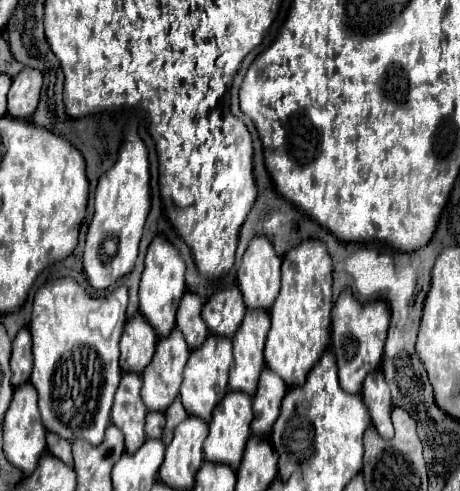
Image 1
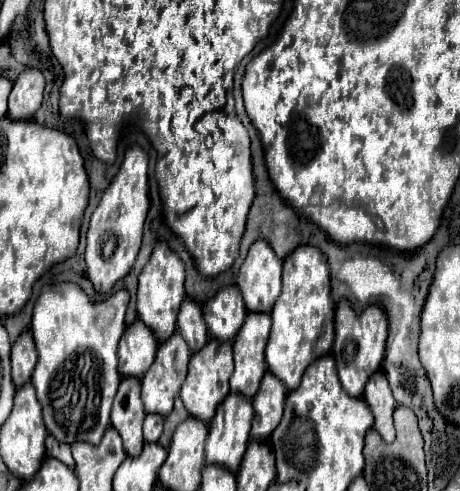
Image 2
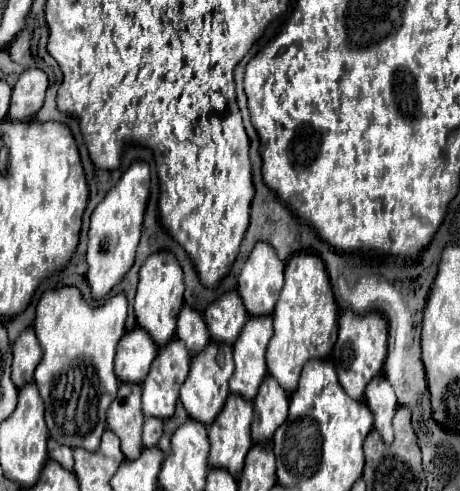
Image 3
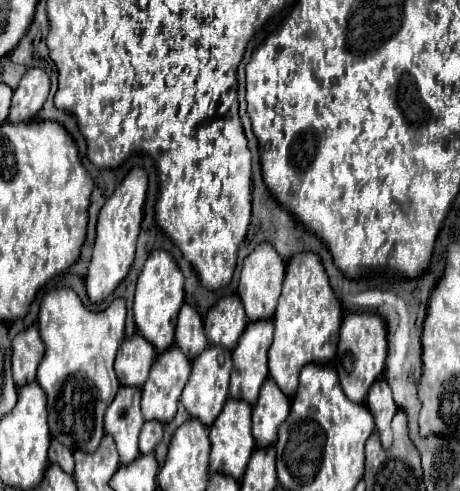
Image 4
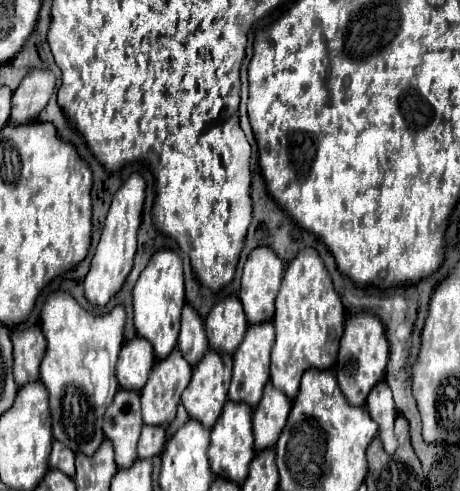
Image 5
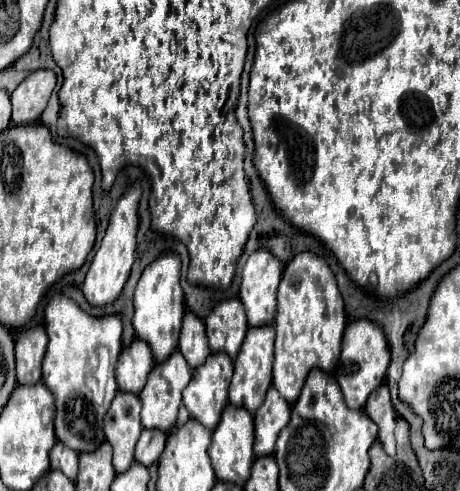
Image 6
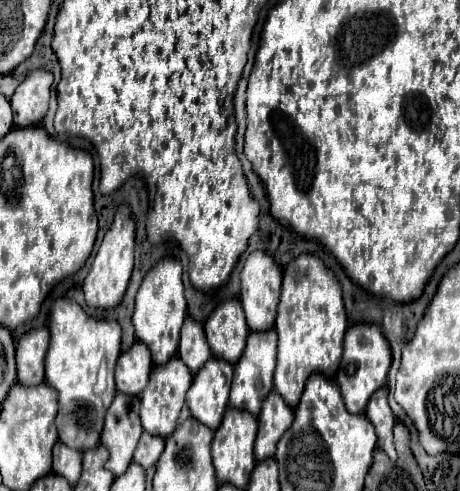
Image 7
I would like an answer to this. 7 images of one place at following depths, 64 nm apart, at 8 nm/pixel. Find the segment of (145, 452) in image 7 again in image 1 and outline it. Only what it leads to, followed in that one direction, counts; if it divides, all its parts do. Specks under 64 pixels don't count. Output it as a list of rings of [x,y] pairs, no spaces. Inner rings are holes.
[[[148,412],[146,414],[146,436],[160,438],[164,428],[164,414],[162,412]]]

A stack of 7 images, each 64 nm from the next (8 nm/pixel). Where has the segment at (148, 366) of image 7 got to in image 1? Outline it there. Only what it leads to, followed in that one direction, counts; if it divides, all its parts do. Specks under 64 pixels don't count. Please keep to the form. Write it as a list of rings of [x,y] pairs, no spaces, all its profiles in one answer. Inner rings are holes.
[[[136,314],[130,318],[120,340],[120,368],[124,372],[140,374],[154,356],[156,340],[158,336],[148,320],[144,320],[144,316]]]

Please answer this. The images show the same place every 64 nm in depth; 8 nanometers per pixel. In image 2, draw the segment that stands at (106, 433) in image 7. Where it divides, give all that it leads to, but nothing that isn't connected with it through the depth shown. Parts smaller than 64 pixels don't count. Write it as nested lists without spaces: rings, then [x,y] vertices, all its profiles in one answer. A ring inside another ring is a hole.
[[[122,378],[118,394],[112,404],[112,426],[120,432],[124,440],[124,450],[128,456],[138,456],[144,446],[142,422],[144,422],[144,404],[140,400],[140,380]]]

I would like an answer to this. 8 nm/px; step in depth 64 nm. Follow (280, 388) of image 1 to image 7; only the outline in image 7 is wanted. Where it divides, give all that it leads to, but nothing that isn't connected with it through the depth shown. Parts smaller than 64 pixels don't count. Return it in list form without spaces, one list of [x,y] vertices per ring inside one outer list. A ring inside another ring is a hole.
[[[272,390],[262,404],[258,414],[258,436],[256,436],[256,460],[266,460],[276,454],[276,444],[280,436],[290,428],[294,420],[292,408],[282,400],[282,396]]]

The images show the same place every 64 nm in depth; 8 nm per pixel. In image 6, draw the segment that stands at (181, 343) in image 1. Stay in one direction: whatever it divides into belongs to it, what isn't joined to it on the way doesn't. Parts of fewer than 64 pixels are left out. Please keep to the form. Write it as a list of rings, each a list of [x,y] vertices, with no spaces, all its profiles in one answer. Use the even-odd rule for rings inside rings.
[[[178,350],[172,356],[168,356],[168,360],[164,360],[164,364],[156,364],[152,368],[152,372],[148,374],[148,382],[146,382],[144,390],[140,392],[142,426],[168,432],[172,428],[172,424],[176,422],[178,408],[182,404],[182,390],[190,384],[190,380],[192,380],[192,368],[188,368],[188,362],[184,360],[184,356],[180,356]]]

